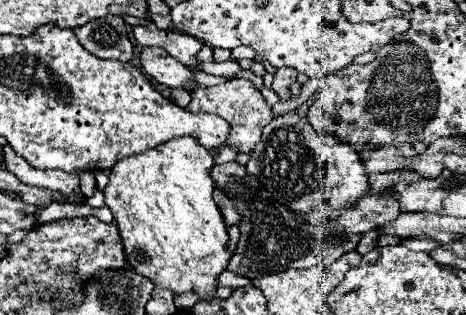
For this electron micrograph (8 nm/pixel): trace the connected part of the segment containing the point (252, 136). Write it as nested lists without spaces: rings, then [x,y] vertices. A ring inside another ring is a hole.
[[[232,78],[226,84],[220,84],[214,88],[200,88],[200,92],[192,92],[192,100],[188,108],[192,112],[214,112],[224,120],[228,120],[232,124],[228,146],[236,146],[240,152],[254,150],[256,142],[262,136],[262,128],[274,118],[260,90],[250,80],[244,80],[244,78]]]

